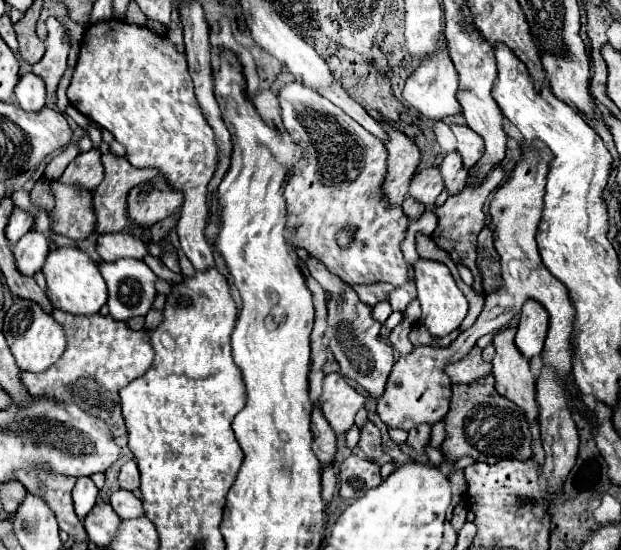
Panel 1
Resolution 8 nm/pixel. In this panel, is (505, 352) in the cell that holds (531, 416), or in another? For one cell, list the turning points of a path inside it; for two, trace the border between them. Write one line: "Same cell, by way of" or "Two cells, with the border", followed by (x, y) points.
Same cell, by way of (529, 400), (511, 381)

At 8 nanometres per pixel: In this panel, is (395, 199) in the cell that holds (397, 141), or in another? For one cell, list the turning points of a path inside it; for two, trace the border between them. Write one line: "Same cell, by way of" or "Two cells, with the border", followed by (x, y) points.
Same cell, by way of (397, 183)

